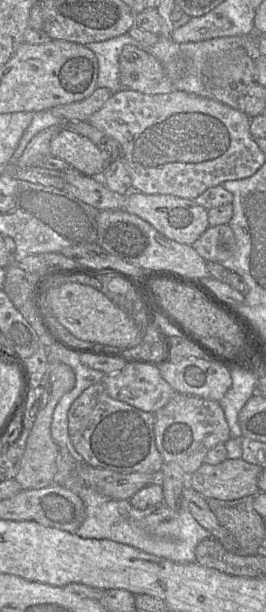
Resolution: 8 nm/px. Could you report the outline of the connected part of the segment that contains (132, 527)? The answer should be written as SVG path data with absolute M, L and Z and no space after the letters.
M85 484L69 485L68 490L78 495L85 505L85 520L75 532L83 539L107 539L176 563L187 564L196 562L196 546L211 537L188 509L181 507L173 510L164 500L146 509L138 509L132 506L130 500L110 499Z

